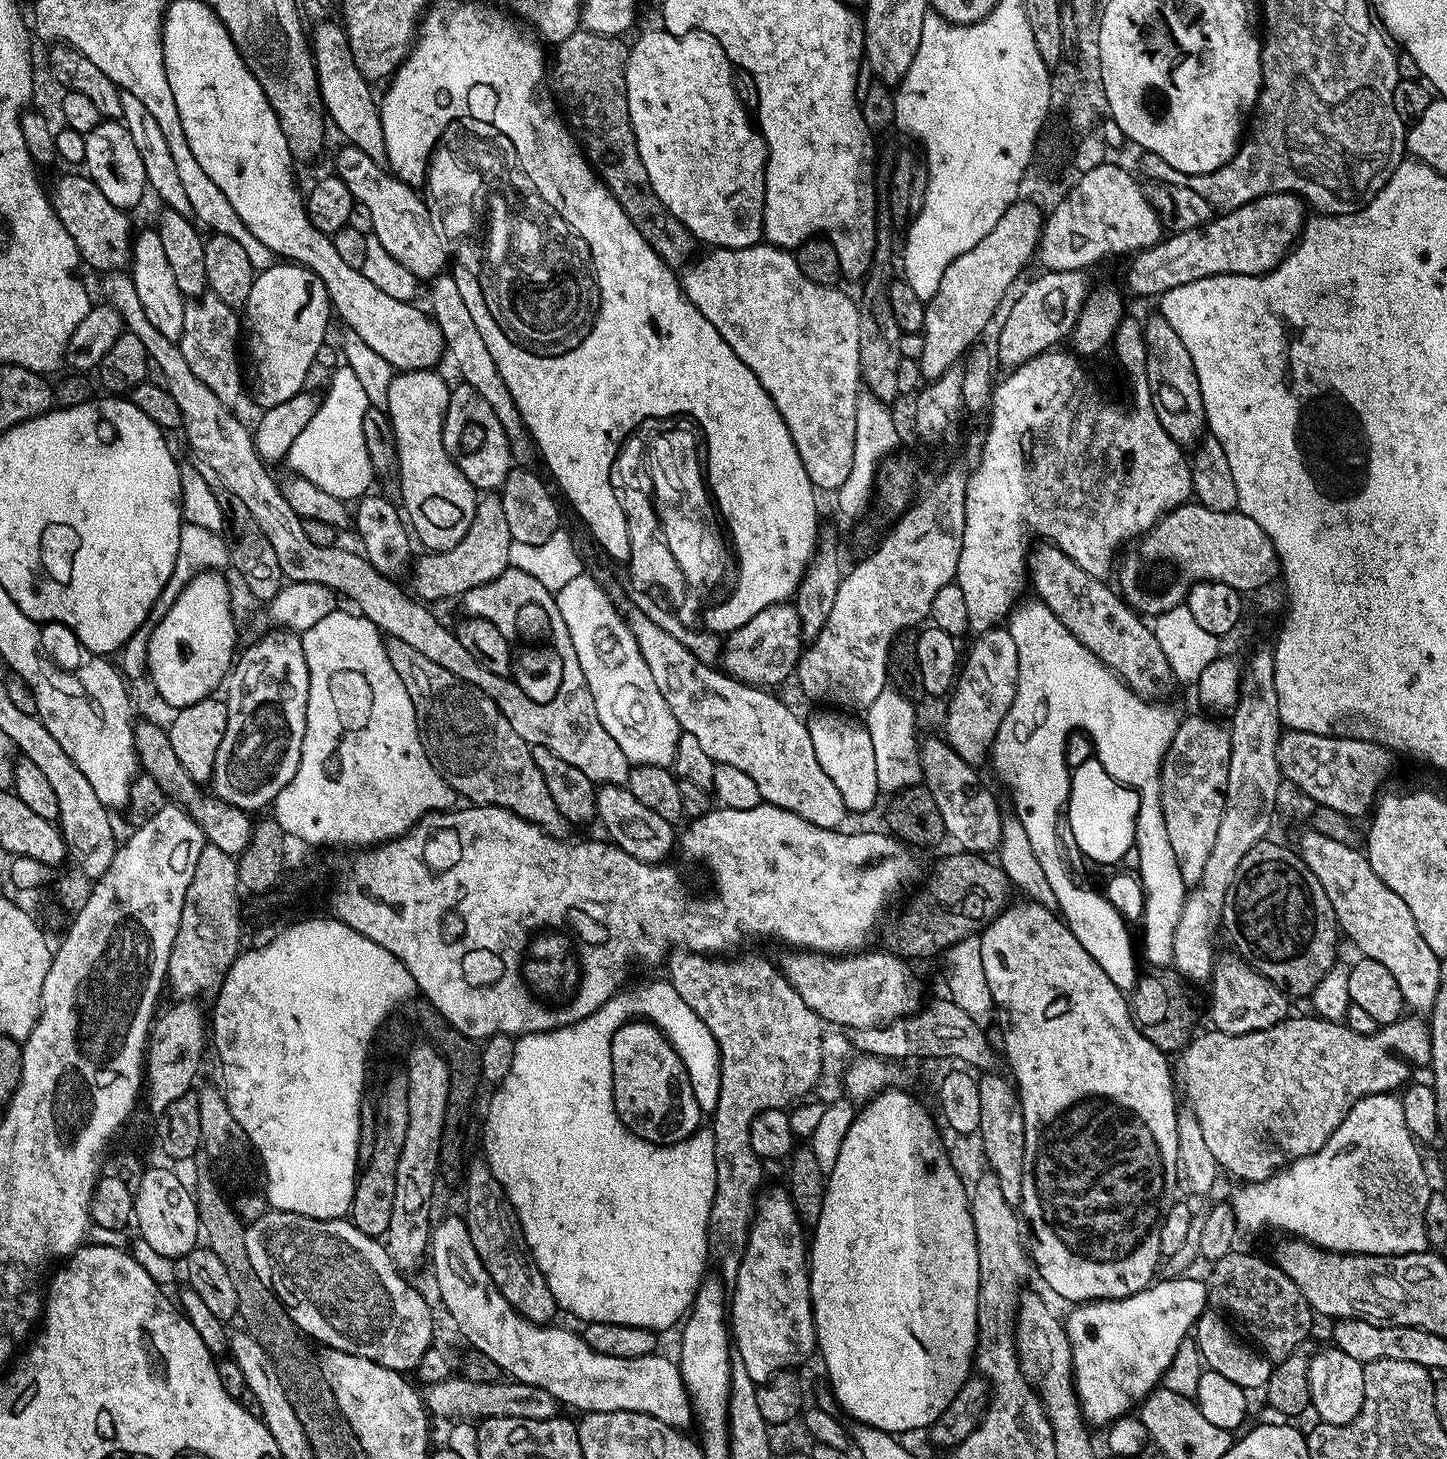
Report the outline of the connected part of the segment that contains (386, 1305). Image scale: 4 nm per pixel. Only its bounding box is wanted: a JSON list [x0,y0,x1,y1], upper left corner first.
[244,1210,433,1374]

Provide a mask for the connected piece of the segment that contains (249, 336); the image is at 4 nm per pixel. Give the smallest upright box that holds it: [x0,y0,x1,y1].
[242,262,330,409]

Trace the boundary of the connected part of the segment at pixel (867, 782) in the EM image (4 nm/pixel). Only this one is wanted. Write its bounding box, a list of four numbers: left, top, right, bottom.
[807,708,881,813]

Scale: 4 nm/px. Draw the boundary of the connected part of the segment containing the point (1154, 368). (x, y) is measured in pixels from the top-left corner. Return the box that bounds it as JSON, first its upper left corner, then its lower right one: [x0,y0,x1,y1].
[1142,314,1206,446]

